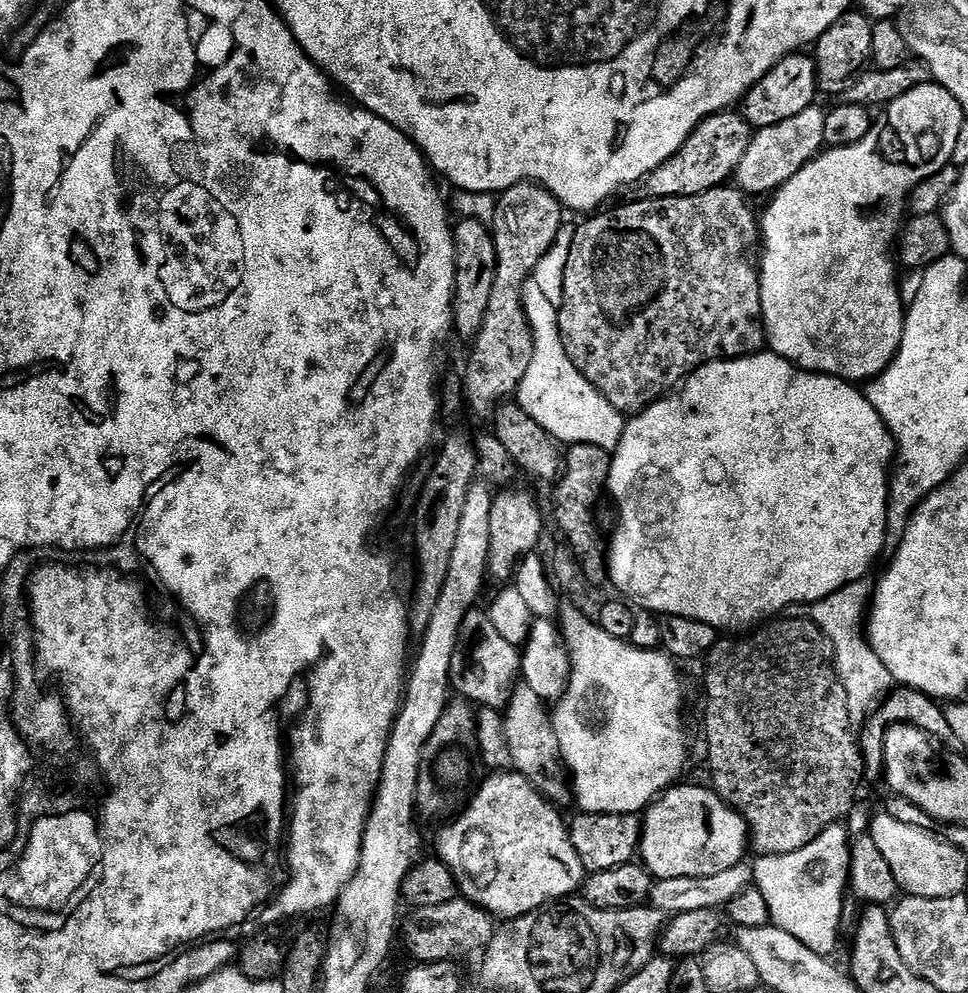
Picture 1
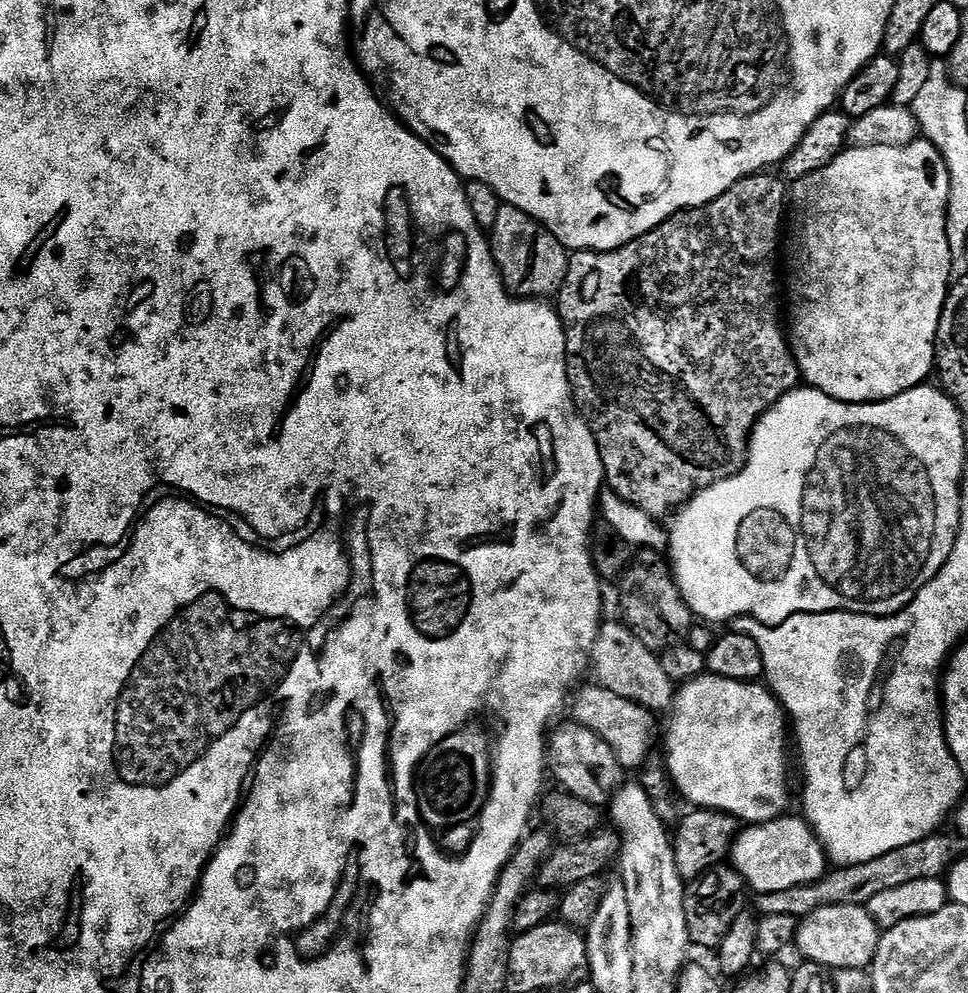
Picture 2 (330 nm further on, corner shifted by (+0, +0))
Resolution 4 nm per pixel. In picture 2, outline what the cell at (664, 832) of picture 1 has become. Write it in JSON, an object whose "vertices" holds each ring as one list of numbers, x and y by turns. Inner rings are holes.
{"vertices":[[785,814,765,824,745,827,736,837,730,853,731,867,753,893,790,890,790,886,815,884,829,871,830,861,808,821,799,815]]}

